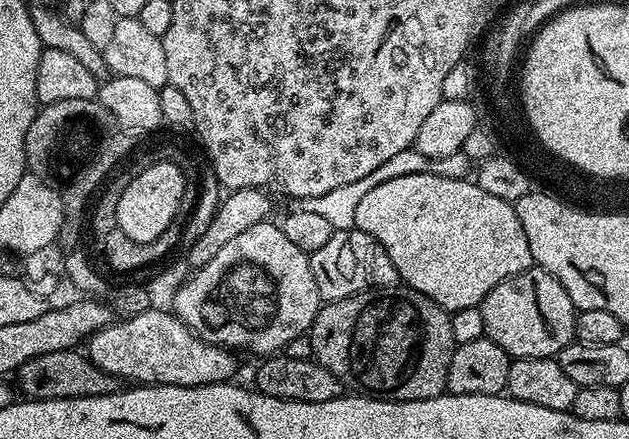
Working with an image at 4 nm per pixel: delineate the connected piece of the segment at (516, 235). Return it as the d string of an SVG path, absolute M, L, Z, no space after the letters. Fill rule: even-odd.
M430 173L394 177L394 181L382 181L382 185L370 189L362 197L354 217L355 230L365 231L386 249L397 276L411 290L430 297L430 301L449 313L479 307L494 285L533 266L530 241L522 233L522 221L518 221L515 206L486 193L471 178L434 177Z

